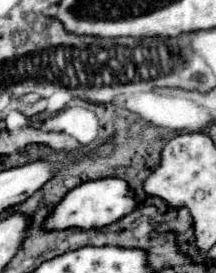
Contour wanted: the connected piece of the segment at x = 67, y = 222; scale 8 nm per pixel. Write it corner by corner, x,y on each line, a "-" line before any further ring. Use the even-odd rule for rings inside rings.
99,179
99,181
87,181
79,187
71,189
43,219
41,229
43,231
63,231
63,229
97,229
115,223
117,219
125,217
137,207
137,203
131,197
131,191
123,179

